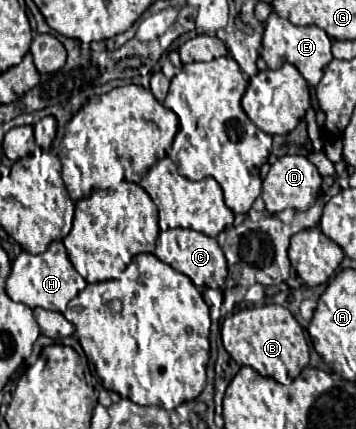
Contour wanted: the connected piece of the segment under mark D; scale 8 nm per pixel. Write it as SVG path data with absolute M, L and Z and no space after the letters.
M283 156L275 164L271 164L267 178L263 180L263 200L269 214L279 214L285 208L293 210L309 210L315 204L315 196L321 188L321 174L315 164L305 156Z

